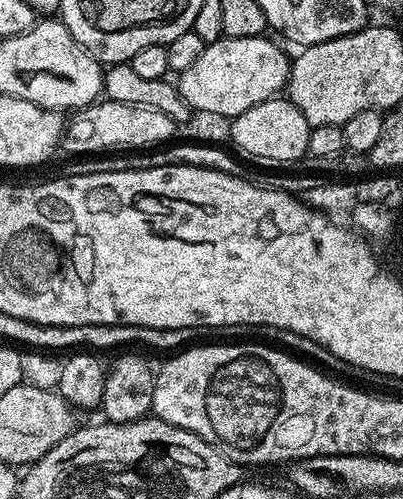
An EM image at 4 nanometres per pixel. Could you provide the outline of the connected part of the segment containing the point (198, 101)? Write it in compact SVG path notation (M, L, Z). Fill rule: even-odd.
M266 35L235 39L223 37L214 43L208 43L204 53L200 53L200 57L192 65L188 65L188 69L181 71L177 76L176 86L182 94L182 100L190 106L191 112L207 111L210 115L233 117L244 113L244 109L252 109L252 105L260 105L260 101L275 98L281 92L278 90L287 86L291 62L291 56L286 56Z

